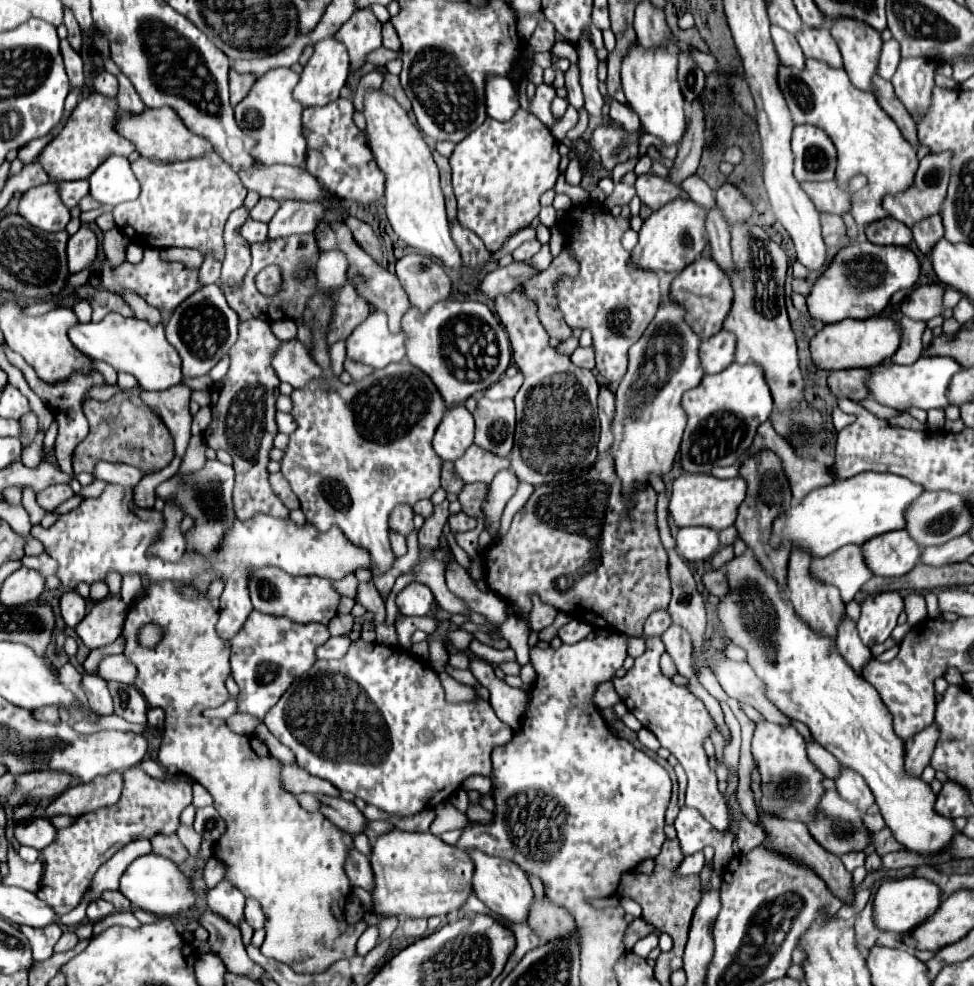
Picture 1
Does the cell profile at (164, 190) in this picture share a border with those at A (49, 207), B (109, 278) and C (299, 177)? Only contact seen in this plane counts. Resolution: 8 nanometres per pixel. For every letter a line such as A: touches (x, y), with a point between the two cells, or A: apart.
A: apart
B: touches (153, 247)
C: touches (241, 182)

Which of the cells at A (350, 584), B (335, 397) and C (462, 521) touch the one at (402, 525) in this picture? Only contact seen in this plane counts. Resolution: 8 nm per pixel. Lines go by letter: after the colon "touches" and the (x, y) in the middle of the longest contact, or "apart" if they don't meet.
A: apart
B: touches (393, 510)
C: apart

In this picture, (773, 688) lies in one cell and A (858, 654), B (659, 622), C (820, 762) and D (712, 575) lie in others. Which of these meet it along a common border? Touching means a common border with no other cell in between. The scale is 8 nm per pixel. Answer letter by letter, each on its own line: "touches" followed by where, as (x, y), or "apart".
A: touches (845, 658)
B: apart
C: touches (827, 750)
D: touches (726, 583)

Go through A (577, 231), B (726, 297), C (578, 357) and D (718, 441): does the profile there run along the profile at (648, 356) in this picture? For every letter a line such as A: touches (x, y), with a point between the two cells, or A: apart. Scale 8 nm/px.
A: touches (636, 341)
B: touches (684, 316)
C: apart
D: touches (686, 413)

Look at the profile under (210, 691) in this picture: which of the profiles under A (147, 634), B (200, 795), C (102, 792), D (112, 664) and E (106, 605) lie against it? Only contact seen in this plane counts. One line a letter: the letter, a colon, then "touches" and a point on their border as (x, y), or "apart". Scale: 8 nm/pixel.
A: touches (157, 642)
B: touches (204, 788)
C: apart
D: touches (133, 665)
E: touches (124, 621)

